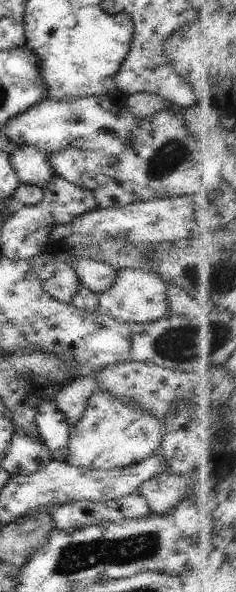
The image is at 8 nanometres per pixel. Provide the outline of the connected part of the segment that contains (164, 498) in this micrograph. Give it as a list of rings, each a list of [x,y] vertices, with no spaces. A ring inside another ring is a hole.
[[[161,474],[146,481],[137,491],[147,499],[152,512],[161,515],[169,513],[183,500],[189,487],[192,487],[194,478],[194,476]]]

